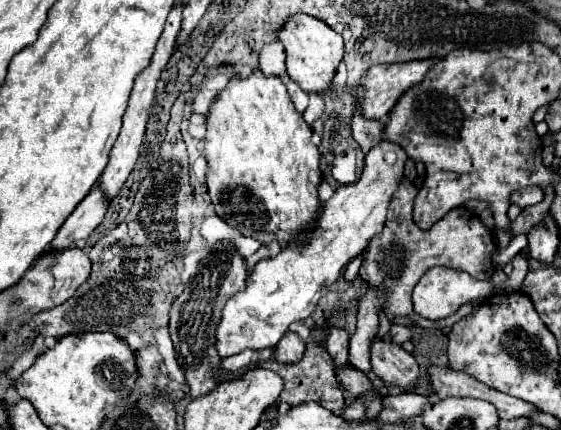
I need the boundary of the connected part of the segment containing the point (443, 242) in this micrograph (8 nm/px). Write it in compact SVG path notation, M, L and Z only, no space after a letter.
M403 178L399 190L391 198L383 232L377 234L377 238L373 238L373 242L369 242L365 250L365 262L359 270L359 276L363 276L371 286L379 286L389 292L389 298L385 302L385 316L389 320L401 316L401 318L411 318L415 324L423 328L453 326L457 320L467 316L467 312L447 316L445 320L437 320L437 322L421 318L413 310L413 302L411 302L413 286L423 276L423 272L427 272L433 266L457 268L469 272L473 278L489 280L493 274L493 266L491 266L491 254L495 250L493 234L483 226L477 214L463 208L453 208L429 230L423 230L413 222L415 196L417 196L417 188L407 178Z

